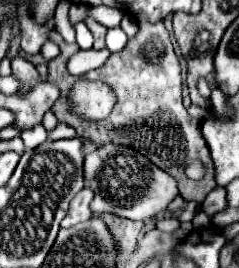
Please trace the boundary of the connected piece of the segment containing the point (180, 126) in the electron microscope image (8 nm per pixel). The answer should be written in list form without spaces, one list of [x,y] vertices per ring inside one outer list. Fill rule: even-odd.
[[[138,23],[138,33],[128,39],[126,47],[118,53],[112,53],[108,61],[94,69],[88,71],[88,77],[84,73],[84,79],[102,79],[114,87],[118,95],[118,103],[114,111],[102,119],[102,121],[82,121],[74,115],[68,113],[66,103],[58,103],[52,113],[58,117],[60,123],[68,123],[76,127],[80,137],[88,137],[94,145],[106,145],[106,143],[120,143],[128,145],[146,157],[150,161],[170,173],[178,181],[180,197],[184,201],[196,201],[202,203],[204,197],[216,187],[214,181],[214,165],[208,153],[208,145],[200,133],[200,123],[194,121],[188,111],[182,105],[182,77],[180,77],[180,63],[178,57],[172,49],[170,33],[166,31],[164,23]],[[190,161],[202,161],[206,173],[200,181],[194,181],[186,177],[184,169]]]

